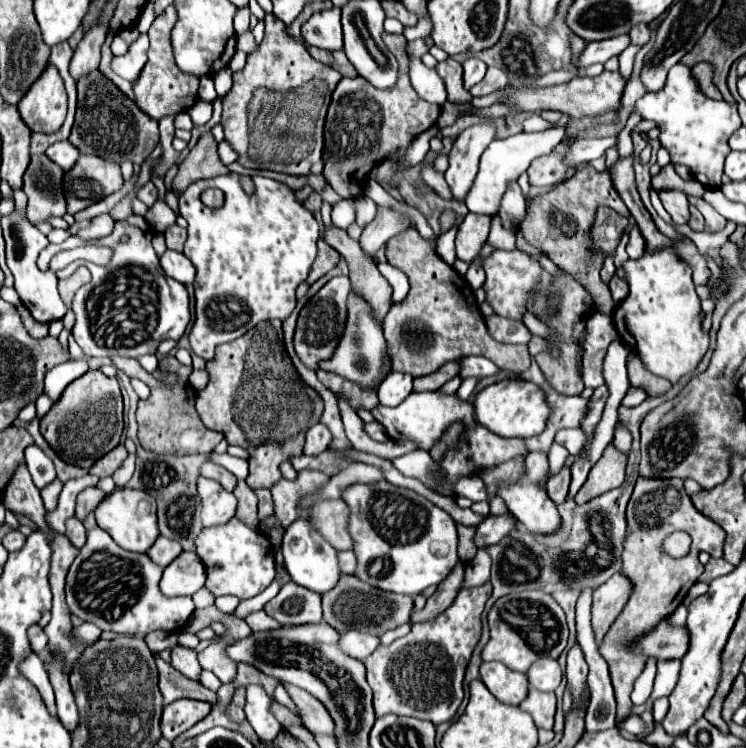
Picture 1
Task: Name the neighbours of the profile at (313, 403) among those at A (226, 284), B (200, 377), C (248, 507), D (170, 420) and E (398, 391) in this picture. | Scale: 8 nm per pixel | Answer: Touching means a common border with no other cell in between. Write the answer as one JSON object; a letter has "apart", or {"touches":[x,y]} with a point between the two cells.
{"A":{"touches":[243,335]},"B":{"touches":[207,382]},"C":{"touches":[248,485]},"D":{"touches":[202,421]},"E":"apart"}

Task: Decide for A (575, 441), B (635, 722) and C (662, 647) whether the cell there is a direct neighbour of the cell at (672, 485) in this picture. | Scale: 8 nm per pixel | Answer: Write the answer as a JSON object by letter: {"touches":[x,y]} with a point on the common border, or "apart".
{"A":"apart","B":{"touches":[625,719]},"C":{"touches":[645,636]}}

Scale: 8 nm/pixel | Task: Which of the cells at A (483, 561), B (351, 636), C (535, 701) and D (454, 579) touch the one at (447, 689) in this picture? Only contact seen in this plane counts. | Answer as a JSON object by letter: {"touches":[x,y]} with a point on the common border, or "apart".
{"A":{"touches":[476,585]},"B":{"touches":[371,652]},"C":"apart","D":{"touches":[441,612]}}

